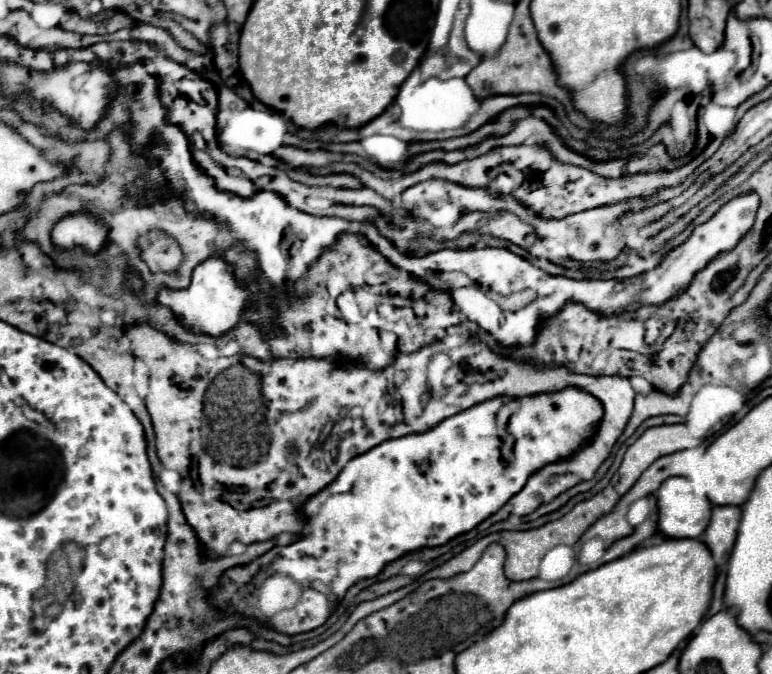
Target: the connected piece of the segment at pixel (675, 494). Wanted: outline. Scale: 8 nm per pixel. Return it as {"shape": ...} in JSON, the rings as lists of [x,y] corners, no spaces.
{"shape":[[[668,478],[656,492],[658,534],[666,538],[700,538],[708,526],[712,504],[704,496],[684,492],[684,478]]]}

